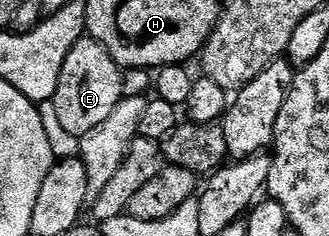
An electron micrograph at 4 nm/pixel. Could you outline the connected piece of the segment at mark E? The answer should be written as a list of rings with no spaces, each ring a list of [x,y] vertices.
[[[83,36],[68,52],[64,68],[60,68],[60,84],[52,99],[52,107],[58,113],[58,122],[70,134],[84,136],[95,130],[119,104],[124,97],[122,93],[123,67],[102,47],[96,39]]]

